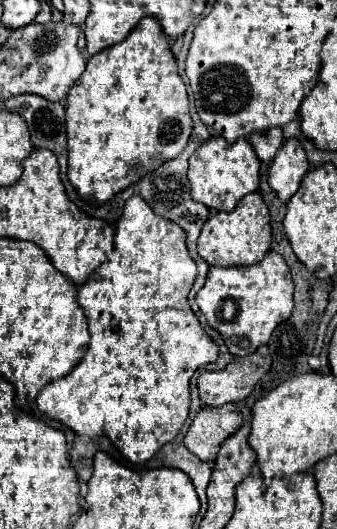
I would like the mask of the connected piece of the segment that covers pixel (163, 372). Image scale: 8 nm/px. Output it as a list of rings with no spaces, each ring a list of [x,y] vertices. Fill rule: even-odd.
[[[140,196],[124,204],[124,212],[114,230],[114,248],[108,260],[80,286],[78,304],[86,312],[90,344],[86,356],[74,370],[46,384],[36,404],[38,408],[72,428],[80,436],[108,436],[112,444],[134,464],[150,460],[182,428],[190,412],[190,378],[196,368],[216,362],[218,344],[206,334],[188,304],[188,292],[196,280],[196,262],[186,250],[184,230],[172,220],[156,216]]]

